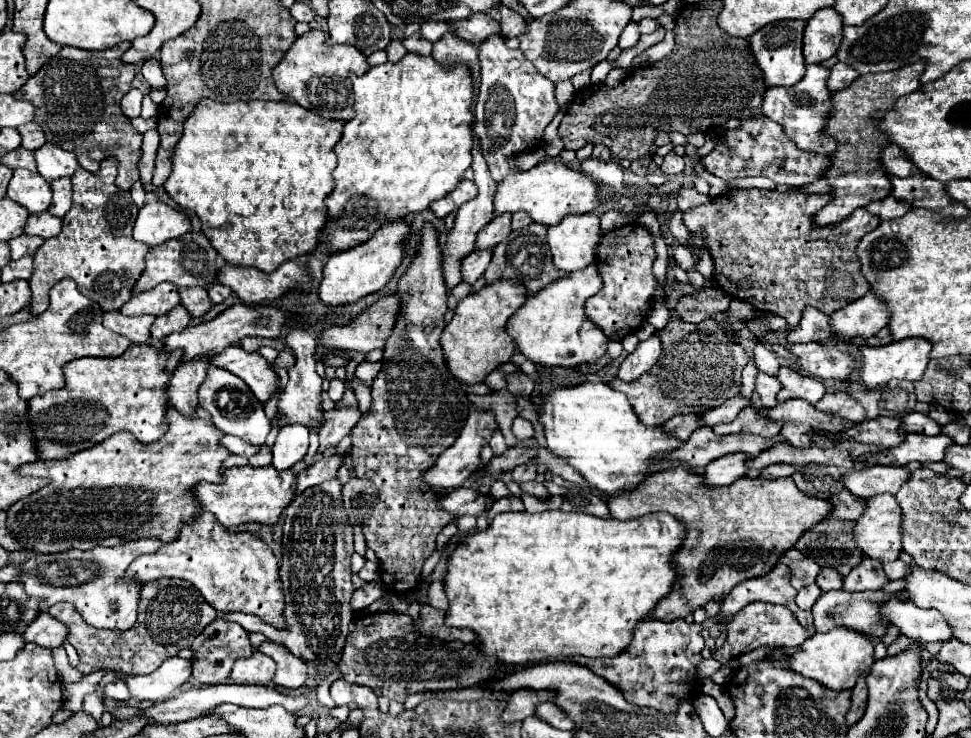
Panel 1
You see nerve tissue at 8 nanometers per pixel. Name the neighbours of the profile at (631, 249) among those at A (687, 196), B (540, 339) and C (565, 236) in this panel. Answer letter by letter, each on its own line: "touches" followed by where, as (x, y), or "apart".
A: apart
B: touches (591, 297)
C: touches (597, 247)

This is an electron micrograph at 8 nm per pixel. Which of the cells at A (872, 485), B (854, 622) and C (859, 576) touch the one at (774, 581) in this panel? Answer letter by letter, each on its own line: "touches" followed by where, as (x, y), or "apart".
A: apart
B: touches (812, 619)
C: apart

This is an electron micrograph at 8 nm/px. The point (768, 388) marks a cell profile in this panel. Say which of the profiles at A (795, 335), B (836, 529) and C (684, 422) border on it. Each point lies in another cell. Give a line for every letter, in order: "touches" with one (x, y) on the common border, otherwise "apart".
A: apart
B: apart
C: apart

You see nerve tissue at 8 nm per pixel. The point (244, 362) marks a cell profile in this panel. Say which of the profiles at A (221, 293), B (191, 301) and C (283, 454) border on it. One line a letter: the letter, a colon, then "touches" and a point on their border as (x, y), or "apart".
A: apart
B: apart
C: apart

